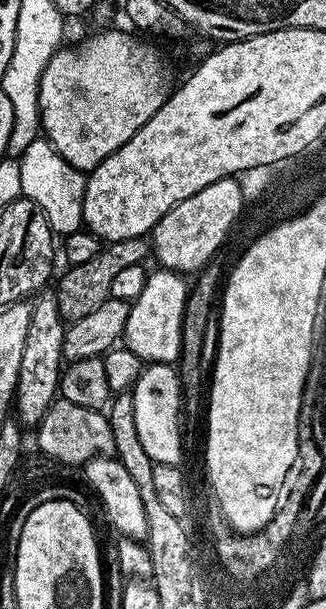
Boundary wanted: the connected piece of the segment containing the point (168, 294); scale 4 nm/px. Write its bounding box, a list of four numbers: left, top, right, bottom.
[122,268,189,363]

